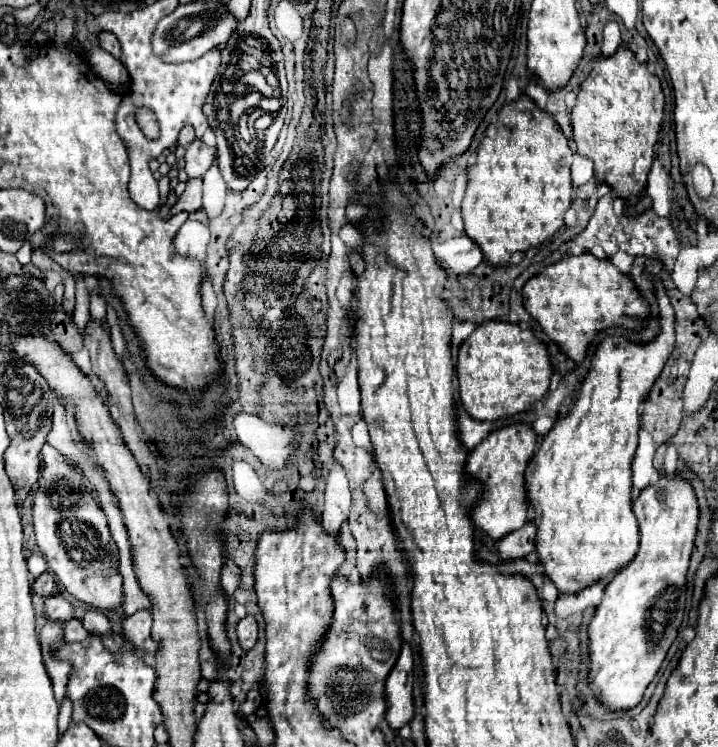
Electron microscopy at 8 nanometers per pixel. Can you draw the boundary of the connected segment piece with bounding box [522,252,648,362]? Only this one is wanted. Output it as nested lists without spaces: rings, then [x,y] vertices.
[[[590,252],[580,256],[568,254],[546,266],[524,284],[522,298],[526,312],[538,320],[544,334],[574,362],[584,360],[586,348],[598,330],[612,326],[636,330],[640,324],[632,320],[640,320],[648,314],[648,302],[640,298],[636,284],[608,260],[596,258]]]

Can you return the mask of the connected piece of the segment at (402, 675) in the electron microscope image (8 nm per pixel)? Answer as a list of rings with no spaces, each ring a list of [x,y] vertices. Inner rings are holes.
[[[404,642],[398,660],[384,682],[386,722],[394,730],[400,730],[414,716],[412,686],[410,686],[412,682],[408,682],[410,672],[412,672],[412,650],[410,650],[410,644]]]

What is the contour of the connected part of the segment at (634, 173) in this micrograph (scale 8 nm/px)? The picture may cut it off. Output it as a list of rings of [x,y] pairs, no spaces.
[[[620,46],[612,56],[598,54],[594,58],[590,74],[580,84],[580,90],[576,94],[576,104],[570,114],[578,154],[590,158],[594,162],[596,180],[612,186],[616,194],[622,198],[628,198],[630,194],[640,194],[646,186],[646,176],[652,166],[654,146],[662,122],[662,108],[664,108],[664,92],[660,78],[652,74],[646,64],[638,62],[636,54],[628,46]]]

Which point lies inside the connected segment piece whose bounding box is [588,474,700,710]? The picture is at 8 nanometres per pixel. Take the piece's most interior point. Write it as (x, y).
(624, 660)

